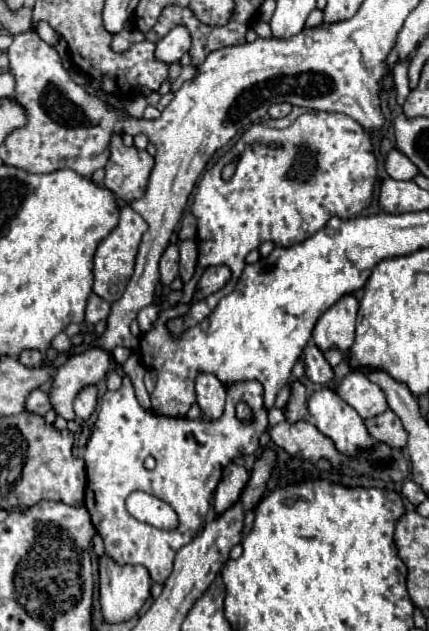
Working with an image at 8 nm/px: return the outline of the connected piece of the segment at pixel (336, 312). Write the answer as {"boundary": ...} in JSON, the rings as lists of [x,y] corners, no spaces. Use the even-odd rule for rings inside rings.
{"boundary":[[[344,295],[336,301],[316,323],[312,339],[320,351],[340,349],[346,351],[354,343],[354,323],[358,313],[358,301],[354,295]]]}

